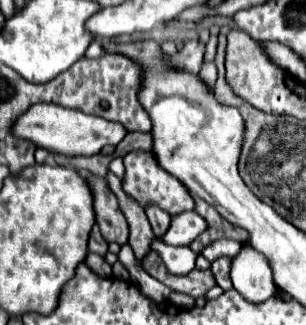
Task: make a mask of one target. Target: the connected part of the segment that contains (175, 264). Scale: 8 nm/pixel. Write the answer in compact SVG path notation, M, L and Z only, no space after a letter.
M154 240L152 242L152 250L160 250L162 260L170 268L170 272L174 272L174 274L186 274L186 272L190 272L194 268L196 254L188 246L174 248L174 246L166 246L164 242Z

